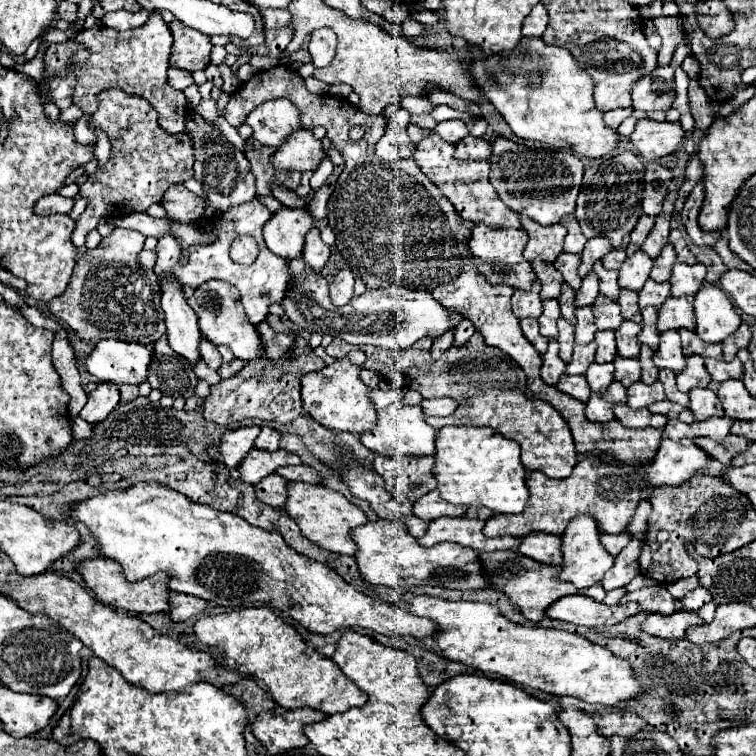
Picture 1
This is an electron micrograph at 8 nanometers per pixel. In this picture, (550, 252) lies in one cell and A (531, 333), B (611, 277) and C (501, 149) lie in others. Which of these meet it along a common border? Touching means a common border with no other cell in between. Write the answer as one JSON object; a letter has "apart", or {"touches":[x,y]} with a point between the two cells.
{"A":"apart","B":"apart","C":{"touches":[538,222]}}

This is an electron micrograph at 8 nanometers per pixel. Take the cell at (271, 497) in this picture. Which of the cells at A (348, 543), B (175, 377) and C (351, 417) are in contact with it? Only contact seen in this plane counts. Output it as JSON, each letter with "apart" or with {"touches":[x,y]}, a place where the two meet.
{"A":{"touches":[286,494]},"B":"apart","C":"apart"}

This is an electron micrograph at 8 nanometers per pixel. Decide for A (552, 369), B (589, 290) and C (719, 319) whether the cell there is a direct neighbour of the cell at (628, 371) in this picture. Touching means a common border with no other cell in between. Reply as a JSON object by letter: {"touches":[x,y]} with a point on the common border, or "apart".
{"A":"apart","B":"apart","C":"apart"}

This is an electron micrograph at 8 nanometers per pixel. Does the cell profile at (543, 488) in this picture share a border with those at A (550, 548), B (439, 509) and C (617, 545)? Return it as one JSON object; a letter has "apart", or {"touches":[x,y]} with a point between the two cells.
{"A":{"touches":[542,532]},"B":"apart","C":{"touches":[613,533]}}

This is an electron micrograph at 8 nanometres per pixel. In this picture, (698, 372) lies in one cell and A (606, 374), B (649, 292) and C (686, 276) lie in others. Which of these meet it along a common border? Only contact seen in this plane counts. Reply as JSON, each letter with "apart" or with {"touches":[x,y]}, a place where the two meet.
{"A":"apart","B":"apart","C":"apart"}

